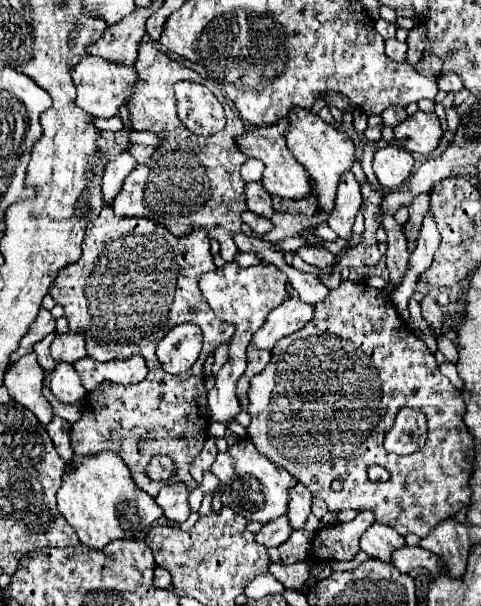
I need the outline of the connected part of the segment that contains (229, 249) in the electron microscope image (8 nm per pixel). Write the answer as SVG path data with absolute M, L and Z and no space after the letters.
M144 43L138 49L136 65L140 83L134 91L134 97L128 105L130 121L136 131L150 131L158 135L162 141L154 149L148 163L138 165L134 173L124 181L122 191L112 203L112 209L118 217L144 217L158 221L172 235L184 237L188 231L206 229L210 239L220 243L220 255L226 263L234 261L240 249L234 243L234 235L240 233L242 213L248 211L244 187L246 183L240 177L242 163L248 161L248 155L238 149L238 137L248 129L244 121L234 113L232 105L226 101L226 95L220 97L228 123L220 133L210 137L194 135L188 127L184 127L176 113L176 97L174 83L180 79L204 81L196 71L186 69L178 61L172 61L166 53L158 51L152 43Z

